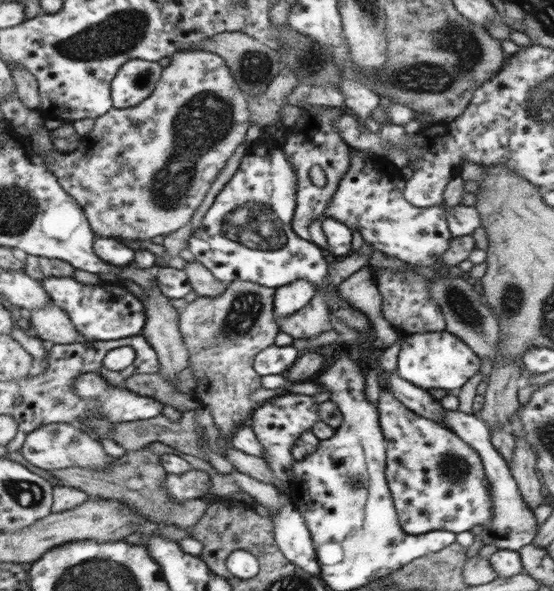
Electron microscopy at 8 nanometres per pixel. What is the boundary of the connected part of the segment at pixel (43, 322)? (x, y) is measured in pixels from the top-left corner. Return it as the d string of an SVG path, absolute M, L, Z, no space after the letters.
M53 301L47 302L47 306L41 310L31 310L24 314L42 340L51 340L55 344L75 344L79 338L79 331L69 315Z

